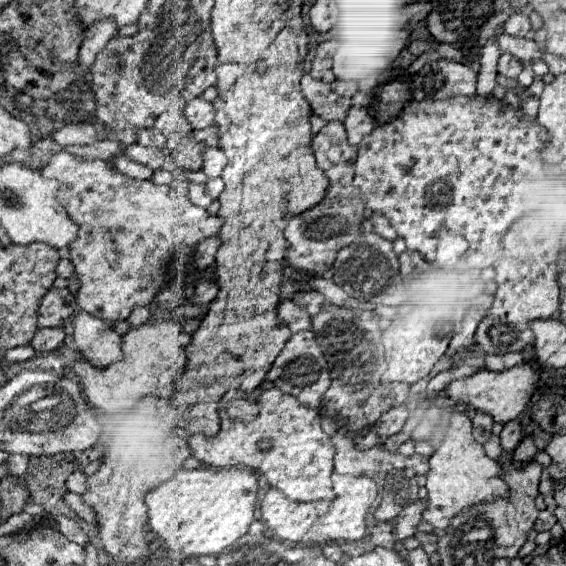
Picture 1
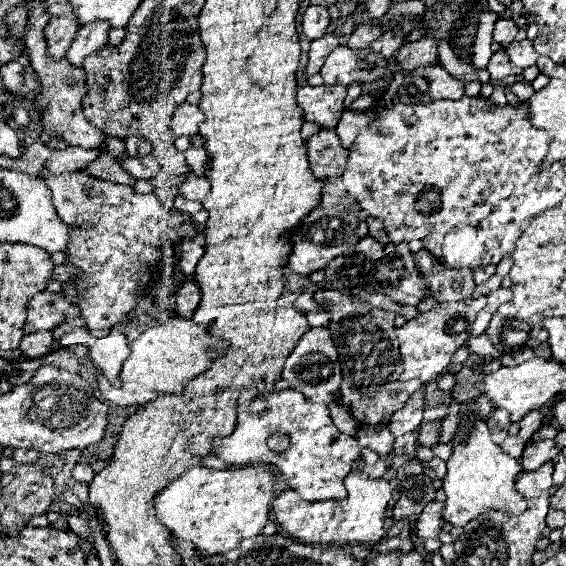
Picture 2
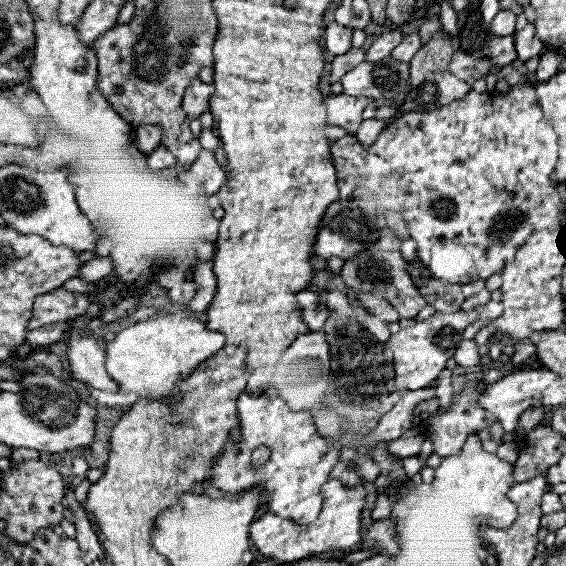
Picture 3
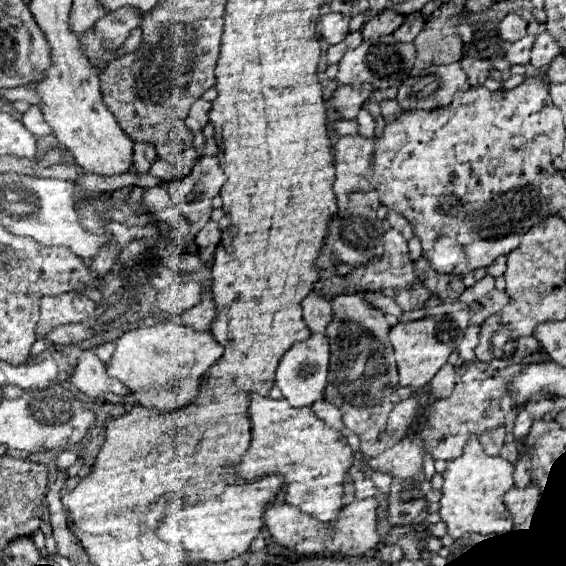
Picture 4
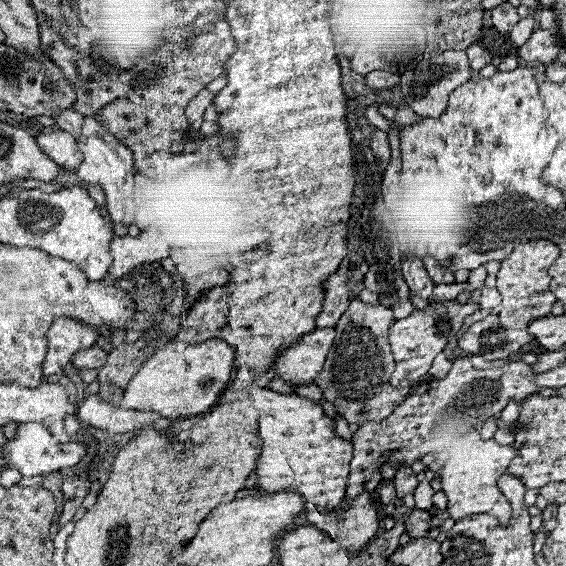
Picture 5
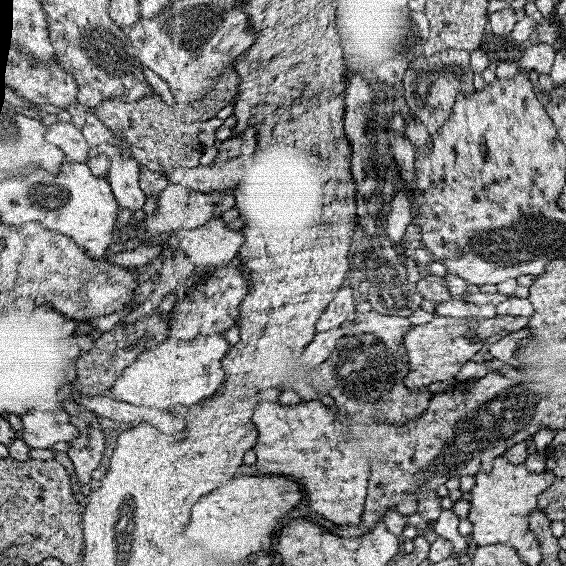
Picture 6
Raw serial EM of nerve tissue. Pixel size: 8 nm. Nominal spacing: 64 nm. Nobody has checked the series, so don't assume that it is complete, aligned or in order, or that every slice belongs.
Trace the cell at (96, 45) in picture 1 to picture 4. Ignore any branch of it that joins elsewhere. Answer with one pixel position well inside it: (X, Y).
(116, 27)

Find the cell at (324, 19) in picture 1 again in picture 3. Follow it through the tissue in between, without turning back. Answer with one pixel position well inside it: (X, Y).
(340, 38)

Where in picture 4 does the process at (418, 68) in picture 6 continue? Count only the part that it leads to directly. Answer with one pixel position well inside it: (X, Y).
(434, 90)

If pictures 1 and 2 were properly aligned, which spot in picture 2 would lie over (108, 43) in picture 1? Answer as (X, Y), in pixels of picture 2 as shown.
(96, 47)

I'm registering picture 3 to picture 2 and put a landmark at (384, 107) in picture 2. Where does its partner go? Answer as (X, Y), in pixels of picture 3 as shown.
(398, 113)

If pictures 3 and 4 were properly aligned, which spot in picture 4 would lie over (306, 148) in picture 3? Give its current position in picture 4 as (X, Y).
(302, 148)

